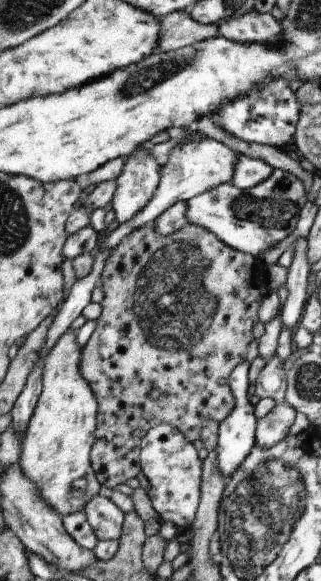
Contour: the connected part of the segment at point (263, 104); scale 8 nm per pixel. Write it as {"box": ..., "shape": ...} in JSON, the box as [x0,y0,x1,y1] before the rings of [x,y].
{"box":[216,78,301,150],"shape":[[[274,78],[253,93],[222,105],[216,115],[223,122],[222,128],[232,136],[248,143],[266,143],[282,150],[295,139],[300,123],[301,105],[296,98],[295,88],[286,79]]]}

